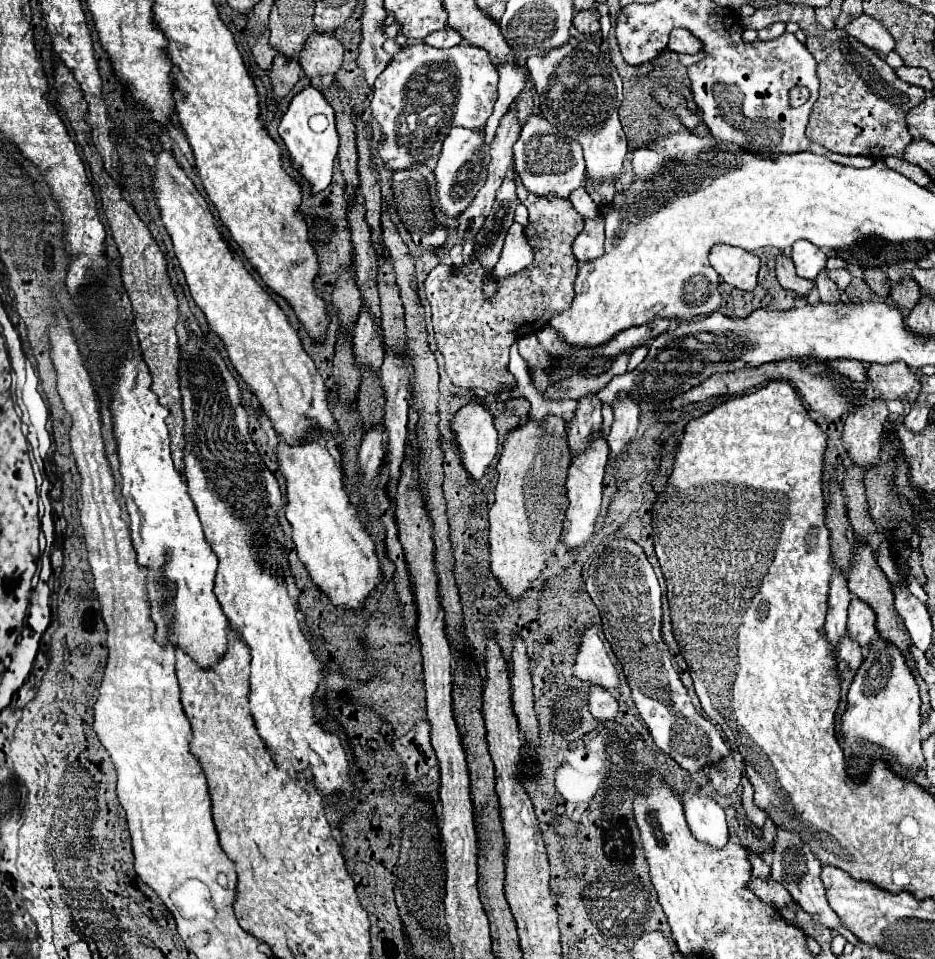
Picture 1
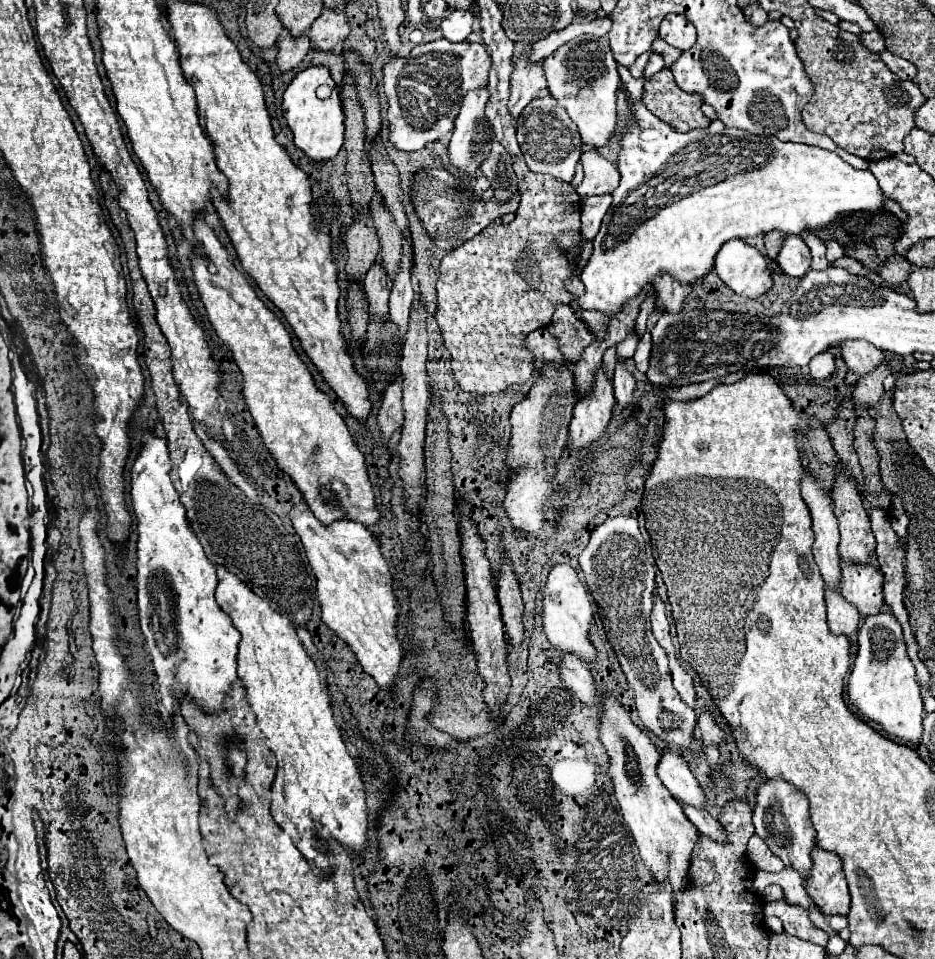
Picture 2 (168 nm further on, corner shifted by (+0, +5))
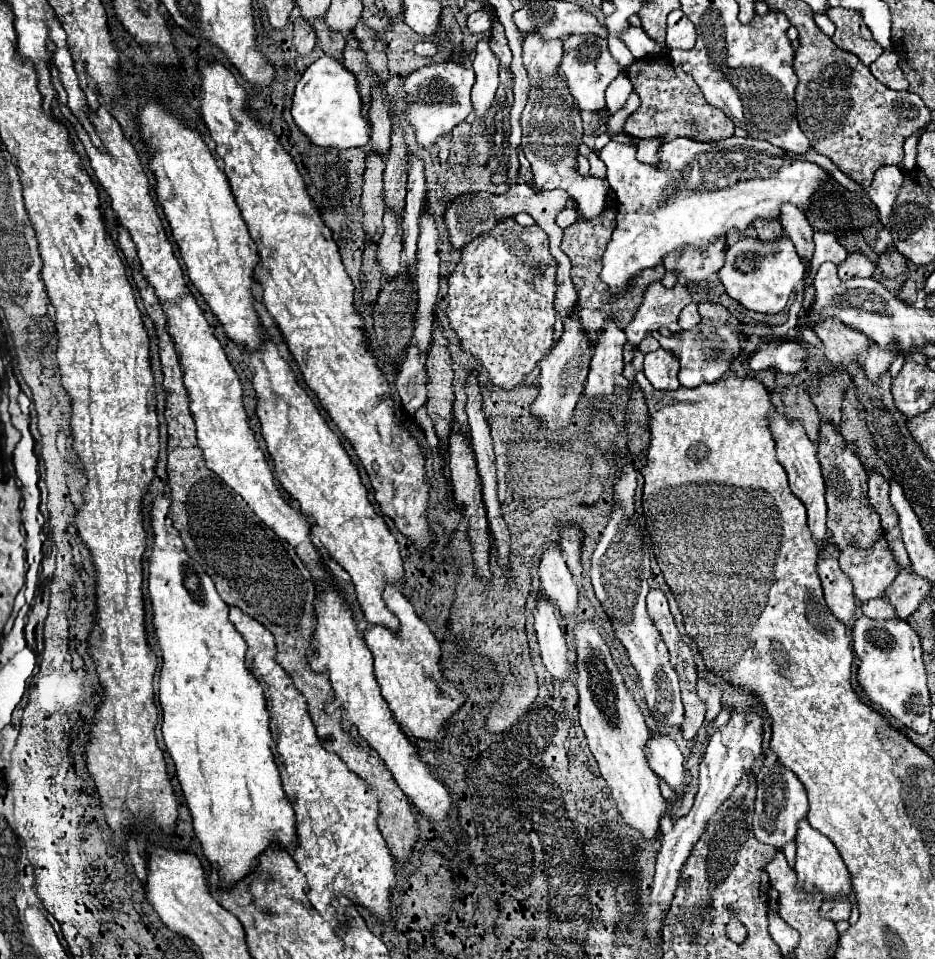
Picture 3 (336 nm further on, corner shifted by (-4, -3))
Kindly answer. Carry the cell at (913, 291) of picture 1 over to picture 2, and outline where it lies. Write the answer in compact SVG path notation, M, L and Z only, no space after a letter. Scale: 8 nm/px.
M892 255L888 257L888 261L884 263L882 271L880 271L880 277L882 281L886 281L890 287L900 287L908 275L912 273L912 265L906 261L906 257L902 255Z

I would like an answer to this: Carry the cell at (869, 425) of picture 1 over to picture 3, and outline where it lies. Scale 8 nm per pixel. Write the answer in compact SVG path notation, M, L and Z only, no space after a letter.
M870 343L870 345L868 345L868 357L866 357L866 361L864 361L864 371L866 371L866 375L868 375L870 379L878 379L880 373L884 373L884 371L890 367L890 363L892 363L892 359L894 359L896 355L898 355L896 349L882 349L882 347L878 347L876 343Z

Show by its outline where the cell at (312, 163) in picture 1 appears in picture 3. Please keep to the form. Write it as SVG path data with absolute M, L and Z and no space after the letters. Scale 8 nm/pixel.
M318 57L296 85L292 117L300 131L318 147L362 147L370 141L370 121L362 115L362 97L356 77L336 57Z

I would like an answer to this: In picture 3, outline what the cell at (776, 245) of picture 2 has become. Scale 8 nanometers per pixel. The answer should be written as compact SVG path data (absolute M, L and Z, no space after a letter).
M756 219L754 223L754 229L756 229L756 233L758 233L758 239L762 239L762 241L772 241L772 239L778 239L780 235L782 235L782 225L778 225L778 221L776 219Z

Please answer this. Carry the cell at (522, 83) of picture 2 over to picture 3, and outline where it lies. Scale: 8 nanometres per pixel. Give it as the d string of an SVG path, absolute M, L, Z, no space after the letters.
M528 33L524 37L524 67L528 69L530 83L536 83L538 79L552 77L560 65L562 59L562 39L544 39L542 33Z

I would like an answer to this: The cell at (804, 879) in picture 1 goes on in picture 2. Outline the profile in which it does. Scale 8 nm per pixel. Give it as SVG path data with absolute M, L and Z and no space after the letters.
M766 781L756 795L756 807L752 811L752 823L756 827L756 835L760 835L770 851L784 861L784 867L792 867L800 877L808 879L812 871L812 851L816 847L816 833L808 821L808 801L786 785L786 781Z

